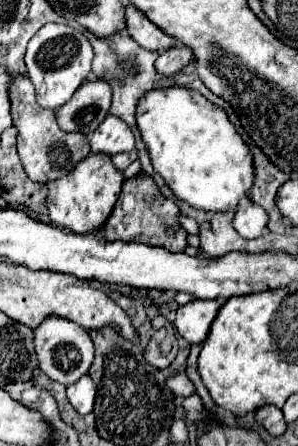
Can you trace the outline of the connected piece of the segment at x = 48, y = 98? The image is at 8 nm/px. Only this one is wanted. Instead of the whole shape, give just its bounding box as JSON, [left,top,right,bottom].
[25,23,93,109]

